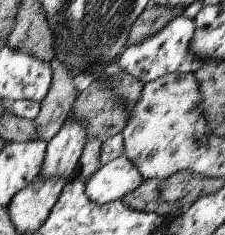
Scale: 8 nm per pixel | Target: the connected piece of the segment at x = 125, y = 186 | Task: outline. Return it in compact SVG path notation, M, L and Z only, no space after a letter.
M122 154L100 166L100 169L86 179L85 191L88 199L96 205L122 200L126 193L132 193L144 181L136 165Z

